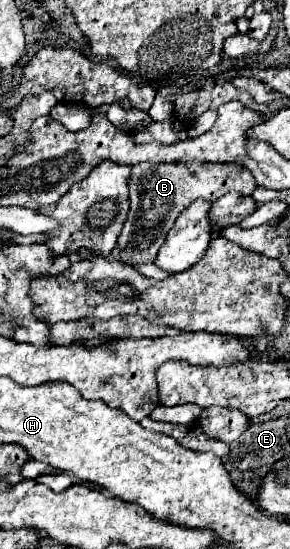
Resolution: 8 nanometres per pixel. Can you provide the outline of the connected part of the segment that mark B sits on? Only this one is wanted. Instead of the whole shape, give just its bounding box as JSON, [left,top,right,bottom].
[118,162,256,264]

